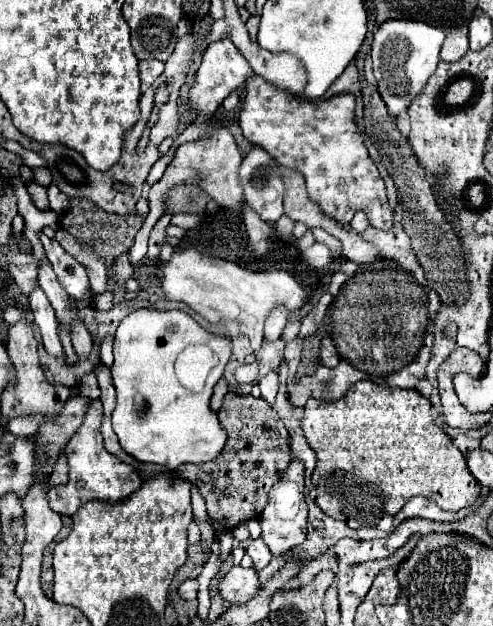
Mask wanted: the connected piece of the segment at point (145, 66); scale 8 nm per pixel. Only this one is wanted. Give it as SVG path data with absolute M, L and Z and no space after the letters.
M140 60L140 78L142 84L152 84L164 72L164 62L158 60Z

